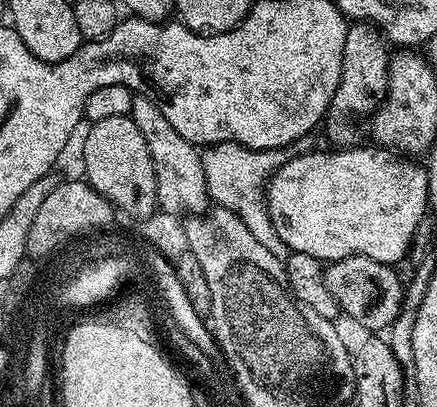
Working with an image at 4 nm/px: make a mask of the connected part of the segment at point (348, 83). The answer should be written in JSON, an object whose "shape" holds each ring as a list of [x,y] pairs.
{"shape":[[[352,22],[347,25],[348,33],[342,49],[341,80],[337,92],[329,103],[326,119],[322,129],[328,135],[329,145],[343,150],[355,145],[360,136],[356,129],[356,119],[359,116],[371,117],[378,105],[385,99],[388,90],[388,61],[390,48],[382,39],[379,28],[367,22]]]}

